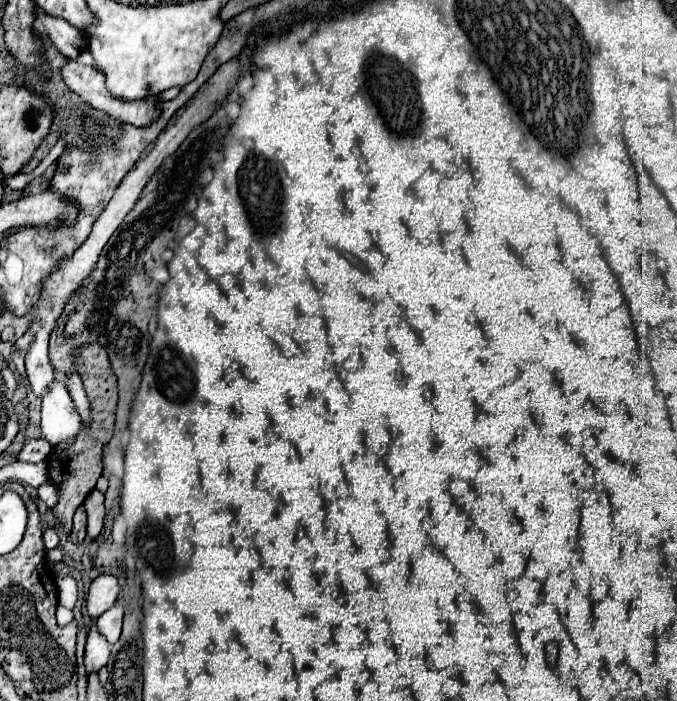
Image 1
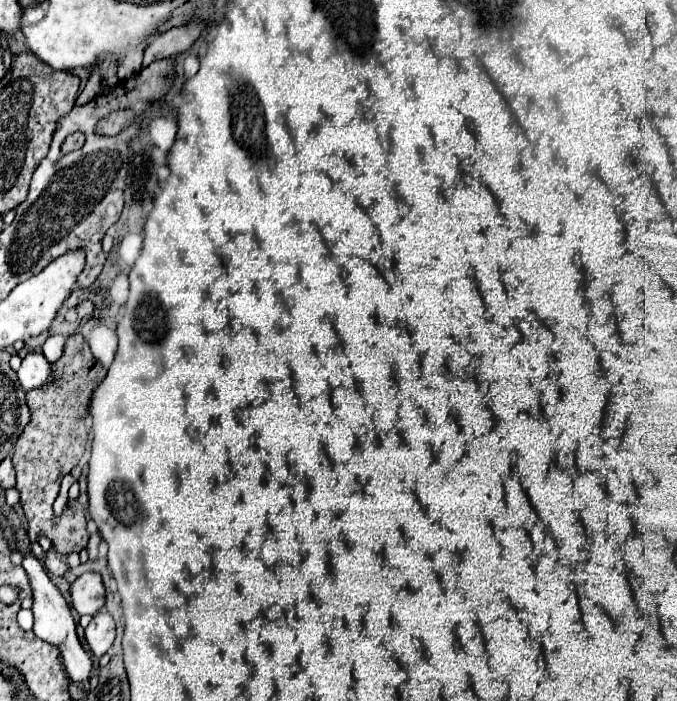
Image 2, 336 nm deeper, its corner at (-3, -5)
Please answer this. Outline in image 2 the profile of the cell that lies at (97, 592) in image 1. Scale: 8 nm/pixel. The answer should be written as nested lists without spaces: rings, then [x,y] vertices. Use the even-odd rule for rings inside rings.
[[[82,573],[70,585],[72,607],[78,615],[94,615],[104,607],[104,585],[98,573]]]

